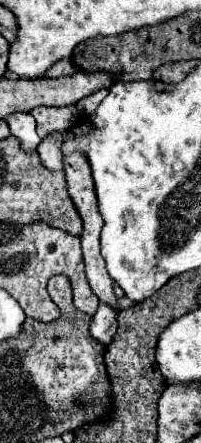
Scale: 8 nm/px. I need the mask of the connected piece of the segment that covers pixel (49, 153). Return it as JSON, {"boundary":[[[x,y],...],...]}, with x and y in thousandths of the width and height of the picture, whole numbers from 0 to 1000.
{"boundary":[[[264,300],[264,305],[234,305],[184,336],[184,345],[204,354],[204,368],[254,386],[303,386],[313,381],[313,341],[303,341],[313,327],[303,323],[313,323],[313,309]]]}

